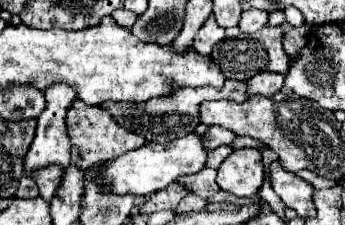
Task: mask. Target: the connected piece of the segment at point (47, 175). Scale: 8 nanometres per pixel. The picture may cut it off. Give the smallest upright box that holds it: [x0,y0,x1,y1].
[32,166,64,202]

